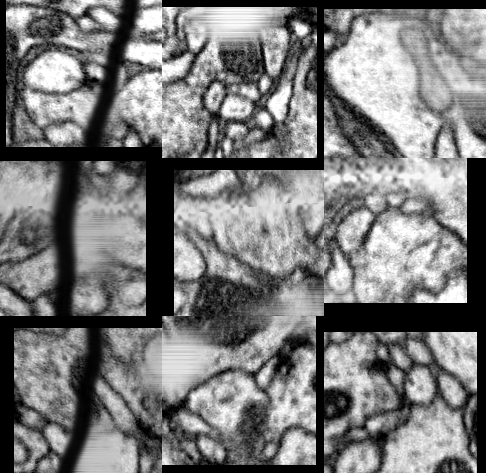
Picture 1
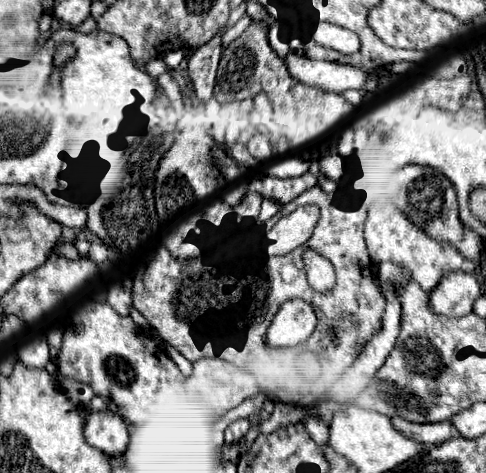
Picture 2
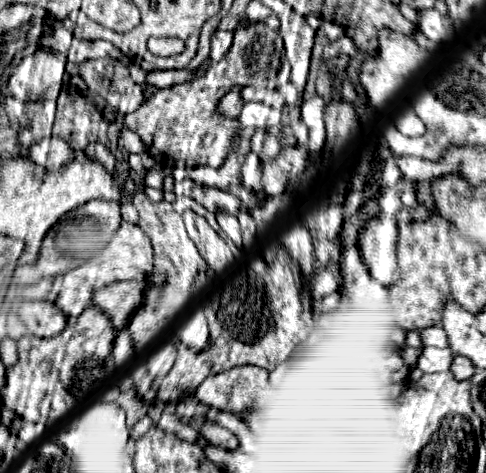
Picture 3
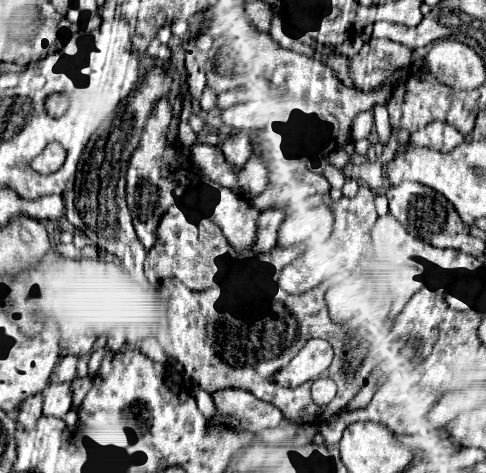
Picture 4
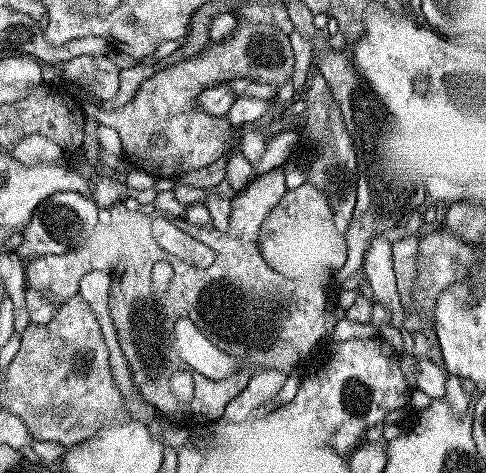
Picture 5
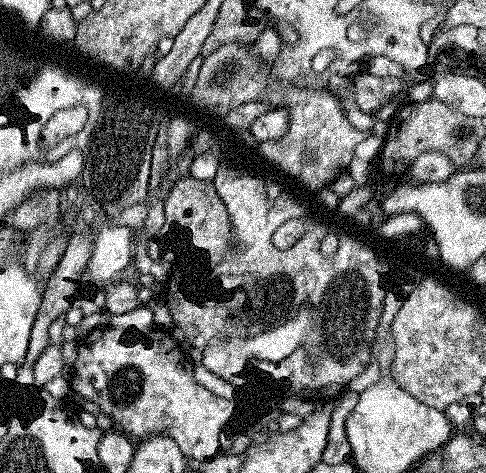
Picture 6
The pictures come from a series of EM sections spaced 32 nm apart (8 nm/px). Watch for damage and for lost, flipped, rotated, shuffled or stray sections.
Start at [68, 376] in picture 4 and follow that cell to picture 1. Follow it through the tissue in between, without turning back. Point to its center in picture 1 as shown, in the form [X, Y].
[418, 352]

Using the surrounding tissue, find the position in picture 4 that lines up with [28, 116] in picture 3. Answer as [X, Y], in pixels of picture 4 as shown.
[465, 101]

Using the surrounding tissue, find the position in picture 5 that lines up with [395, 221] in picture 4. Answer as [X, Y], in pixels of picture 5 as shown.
[94, 229]

